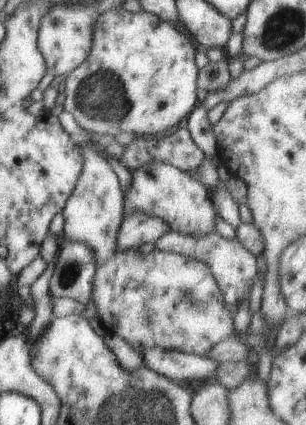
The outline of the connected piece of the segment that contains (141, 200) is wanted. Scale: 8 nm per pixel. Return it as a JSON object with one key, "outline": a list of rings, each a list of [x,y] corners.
{"outline":[[[152,161],[150,164],[130,172],[133,180],[125,197],[125,216],[132,211],[140,211],[166,221],[172,231],[180,231],[192,237],[196,236],[196,238],[210,231],[216,231],[214,227],[216,210],[214,210],[213,202],[208,196],[206,186],[193,174],[158,161]]]}

